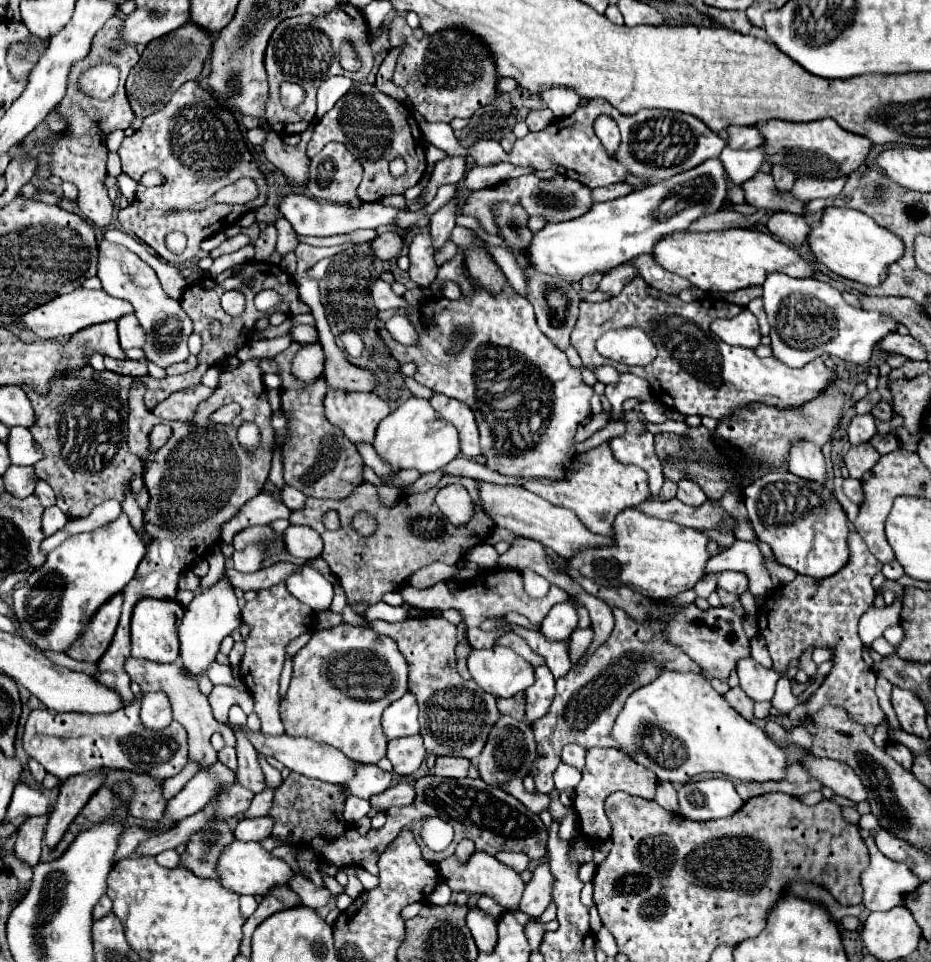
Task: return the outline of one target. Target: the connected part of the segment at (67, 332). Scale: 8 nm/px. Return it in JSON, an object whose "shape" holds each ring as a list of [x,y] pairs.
{"shape":[[[75,289],[73,293],[59,295],[53,301],[49,301],[47,305],[41,305],[41,307],[29,311],[21,321],[35,335],[39,335],[43,339],[57,339],[57,337],[71,337],[77,331],[97,325],[97,323],[117,321],[119,317],[129,315],[129,313],[133,313],[133,305],[129,301],[111,297],[103,289]]]}

